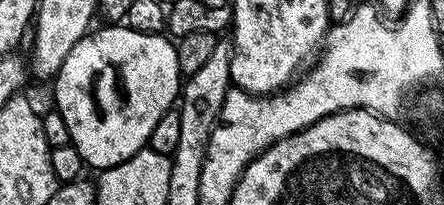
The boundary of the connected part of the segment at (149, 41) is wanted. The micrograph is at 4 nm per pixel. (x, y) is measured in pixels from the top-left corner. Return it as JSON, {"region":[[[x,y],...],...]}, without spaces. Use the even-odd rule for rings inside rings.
{"region":[[[112,23],[108,29],[100,29],[89,32],[78,43],[74,43],[74,51],[70,51],[70,55],[66,55],[66,63],[62,63],[62,67],[56,73],[54,78],[54,86],[56,85],[56,101],[54,108],[60,112],[62,119],[66,119],[66,131],[70,131],[71,148],[76,148],[76,153],[88,165],[93,165],[96,171],[103,171],[114,167],[118,163],[122,163],[126,159],[130,159],[139,149],[147,146],[150,139],[150,131],[154,131],[158,119],[162,119],[162,115],[166,115],[166,111],[173,108],[177,104],[182,88],[182,74],[179,69],[178,55],[176,54],[176,45],[171,41],[168,42],[167,36],[161,35],[159,32],[144,33],[142,30],[131,29],[124,23]]]}

